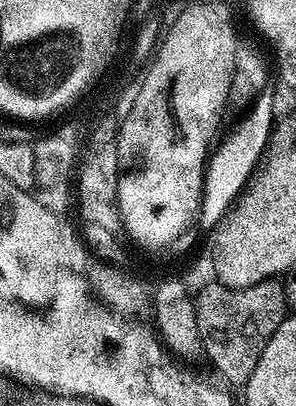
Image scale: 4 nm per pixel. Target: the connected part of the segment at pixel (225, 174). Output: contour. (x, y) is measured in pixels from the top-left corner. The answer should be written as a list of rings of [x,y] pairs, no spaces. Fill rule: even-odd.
[[[265,90],[261,93],[252,103],[250,109],[241,118],[243,119],[240,124],[236,125],[220,144],[219,142],[217,143],[217,146],[209,155],[209,159],[206,163],[204,194],[201,198],[200,213],[198,215],[199,227],[206,232],[215,229],[217,223],[220,222],[229,206],[232,205],[233,200],[240,194],[240,191],[244,189],[245,183],[248,182],[252,170],[256,166],[265,145],[268,143],[268,138],[276,118],[276,115],[274,116],[274,98],[271,95],[271,91]]]

